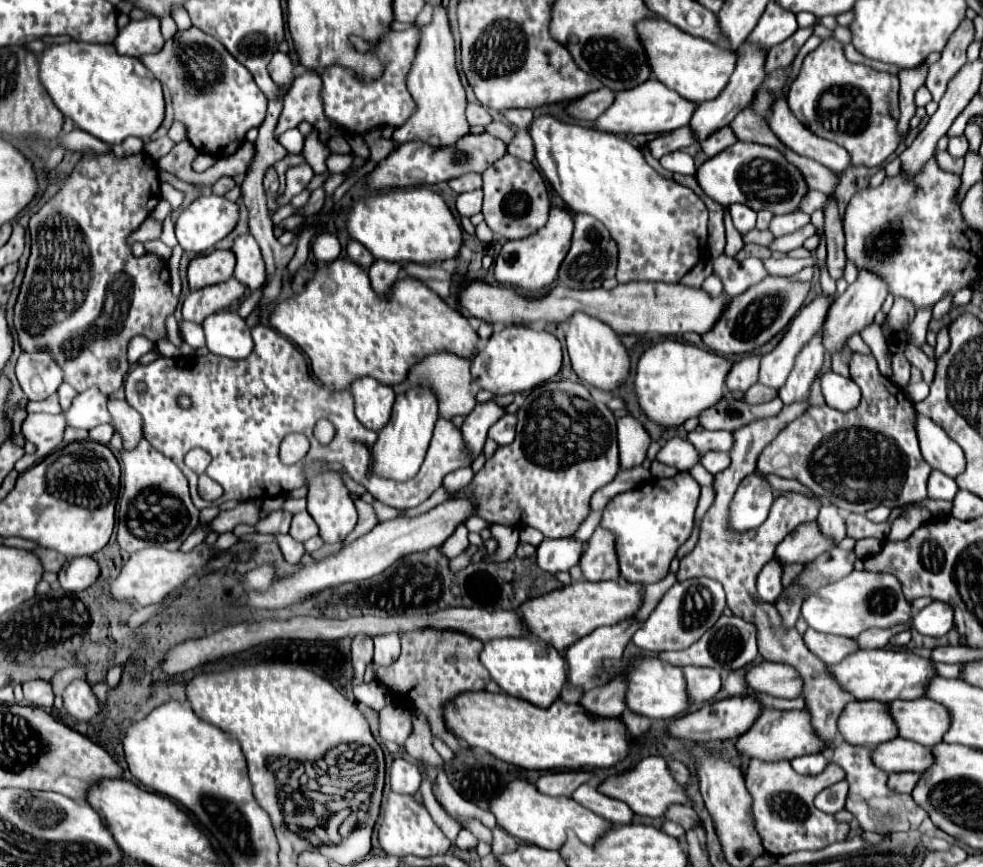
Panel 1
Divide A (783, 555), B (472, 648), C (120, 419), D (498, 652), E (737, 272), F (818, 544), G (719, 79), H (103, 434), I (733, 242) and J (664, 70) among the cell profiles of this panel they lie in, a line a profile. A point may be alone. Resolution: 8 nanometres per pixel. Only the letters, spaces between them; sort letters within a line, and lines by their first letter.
A F
B
C
D
E
G J
H
I

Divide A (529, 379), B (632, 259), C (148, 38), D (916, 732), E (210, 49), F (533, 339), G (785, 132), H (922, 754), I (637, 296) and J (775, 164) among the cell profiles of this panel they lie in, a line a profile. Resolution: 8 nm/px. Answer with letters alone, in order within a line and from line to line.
A F
B
C
D
E
G
H
I
J

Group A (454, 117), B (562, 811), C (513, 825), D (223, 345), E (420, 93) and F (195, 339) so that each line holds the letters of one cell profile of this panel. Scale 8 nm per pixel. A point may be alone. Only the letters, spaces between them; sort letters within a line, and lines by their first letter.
A E
B C
D
F

